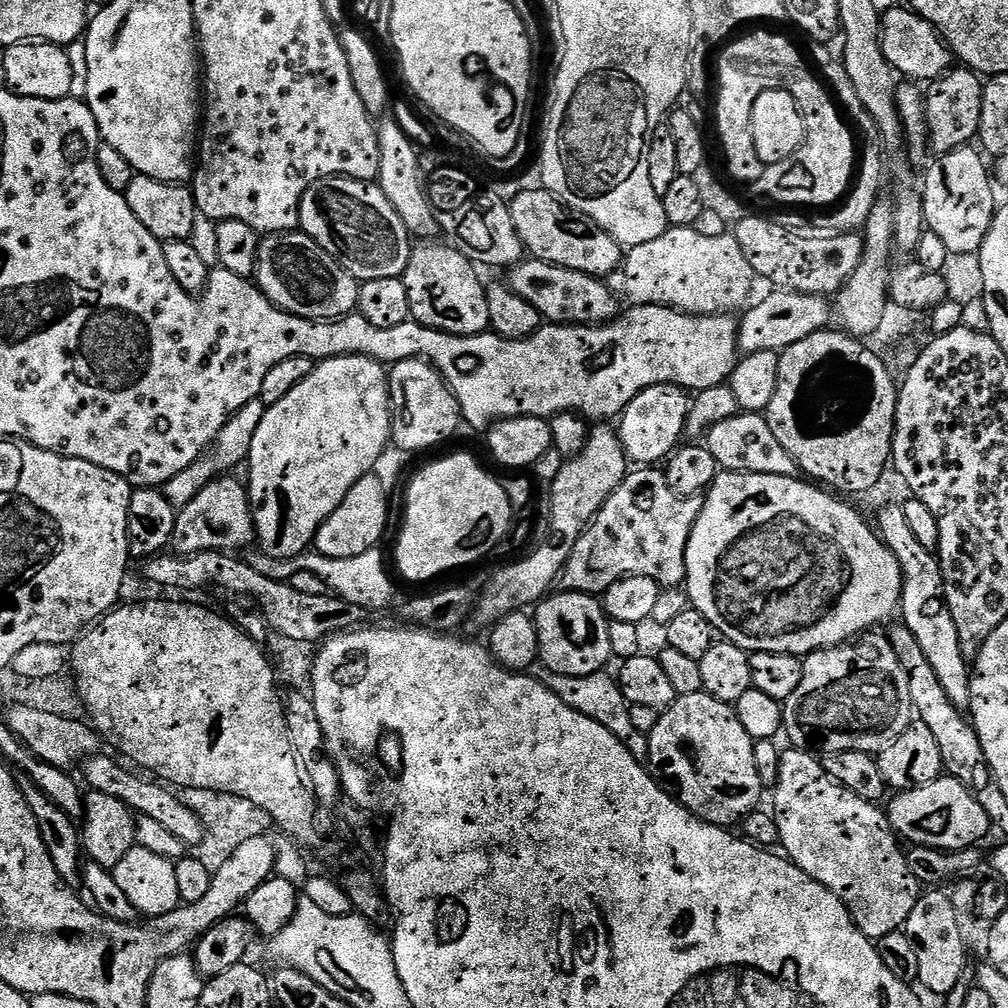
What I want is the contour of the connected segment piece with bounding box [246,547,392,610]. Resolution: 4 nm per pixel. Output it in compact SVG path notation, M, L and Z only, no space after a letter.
M379 547L366 550L366 554L358 554L355 558L326 558L320 552L309 550L303 556L296 556L293 560L279 560L270 558L259 550L252 551L247 553L249 556L246 556L246 563L254 570L258 570L258 574L262 574L262 578L270 578L286 584L291 582L299 572L305 572L317 575L331 595L359 608L365 610L388 608L392 604L392 580L388 577L390 564L389 561L388 564L384 561Z

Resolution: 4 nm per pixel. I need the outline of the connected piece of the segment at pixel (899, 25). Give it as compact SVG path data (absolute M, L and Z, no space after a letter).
M911 7L904 8L884 8L881 15L881 46L886 58L892 66L893 71L899 74L908 82L931 82L940 79L945 72L949 71L954 64L954 53L949 48L948 43L941 36L940 31L934 27L929 20L919 16L912 11Z

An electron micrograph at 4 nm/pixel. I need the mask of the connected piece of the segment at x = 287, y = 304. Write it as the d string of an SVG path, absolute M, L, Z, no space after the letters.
M293 230L268 234L258 246L254 283L283 310L307 320L341 320L357 311L360 284L314 238Z

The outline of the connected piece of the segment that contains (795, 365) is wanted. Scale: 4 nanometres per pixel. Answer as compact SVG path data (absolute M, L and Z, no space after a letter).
M843 330L832 331L810 334L810 338L802 338L802 342L794 342L794 346L780 353L778 386L766 410L768 425L805 477L840 494L868 492L890 468L898 380L892 377L883 358L864 345L867 343L863 339L849 336Z

